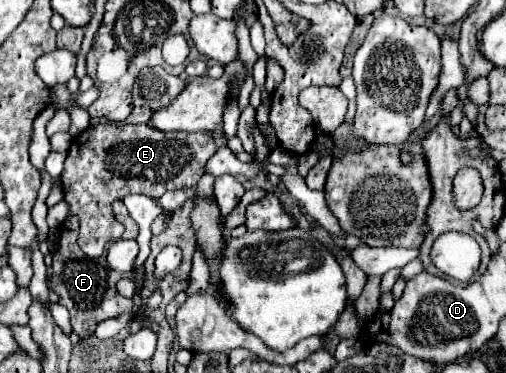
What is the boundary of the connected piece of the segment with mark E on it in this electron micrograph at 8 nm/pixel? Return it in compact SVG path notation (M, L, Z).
M148 124L88 126L72 140L60 176L70 214L76 214L80 223L80 250L88 258L99 258L109 243L121 238L124 227L114 218L114 200L122 200L132 192L158 198L166 190L192 188L198 184L212 152L216 152L216 144L210 132L164 134L148 128Z

